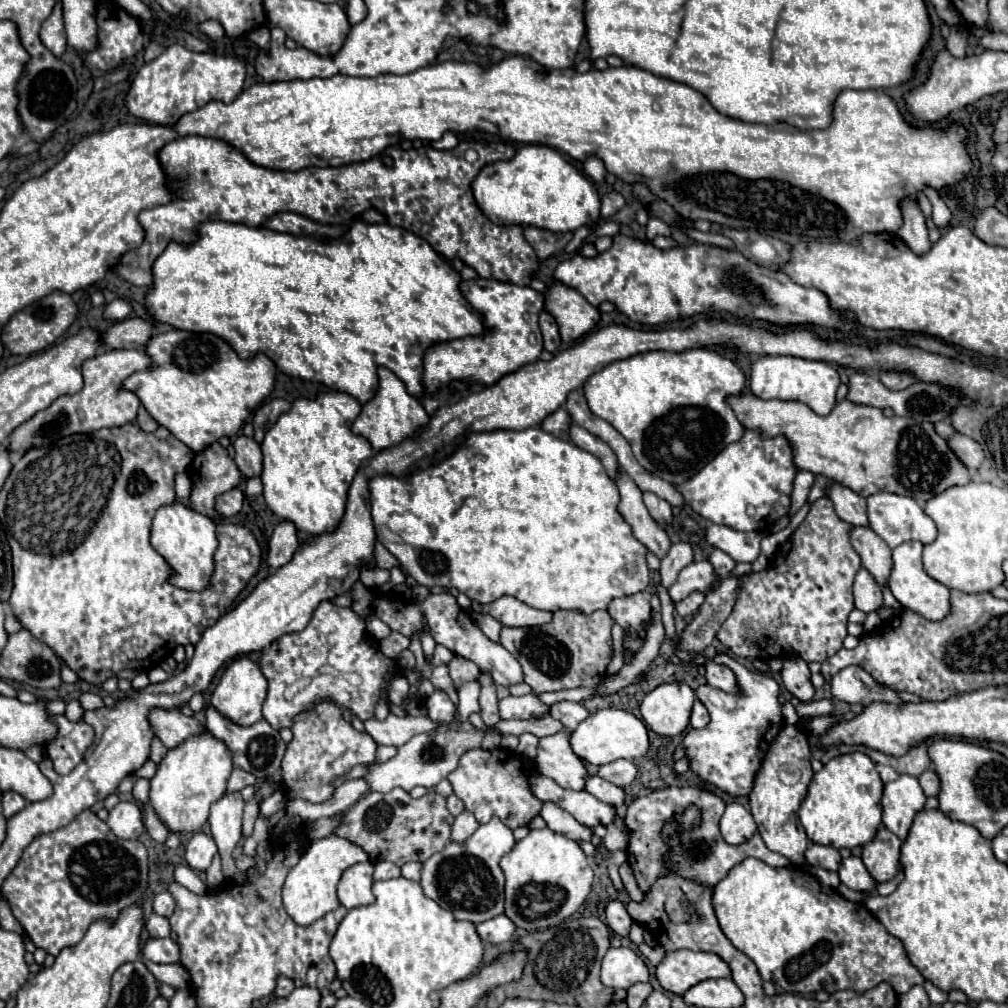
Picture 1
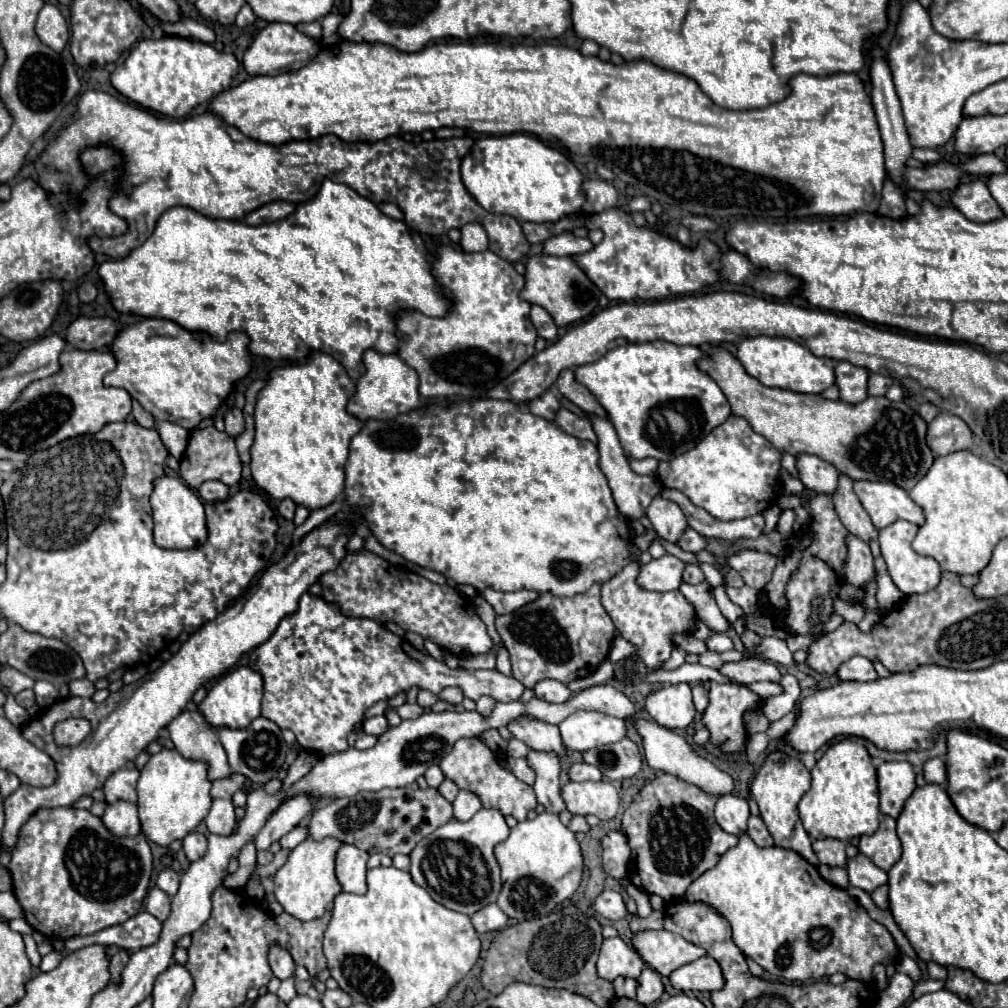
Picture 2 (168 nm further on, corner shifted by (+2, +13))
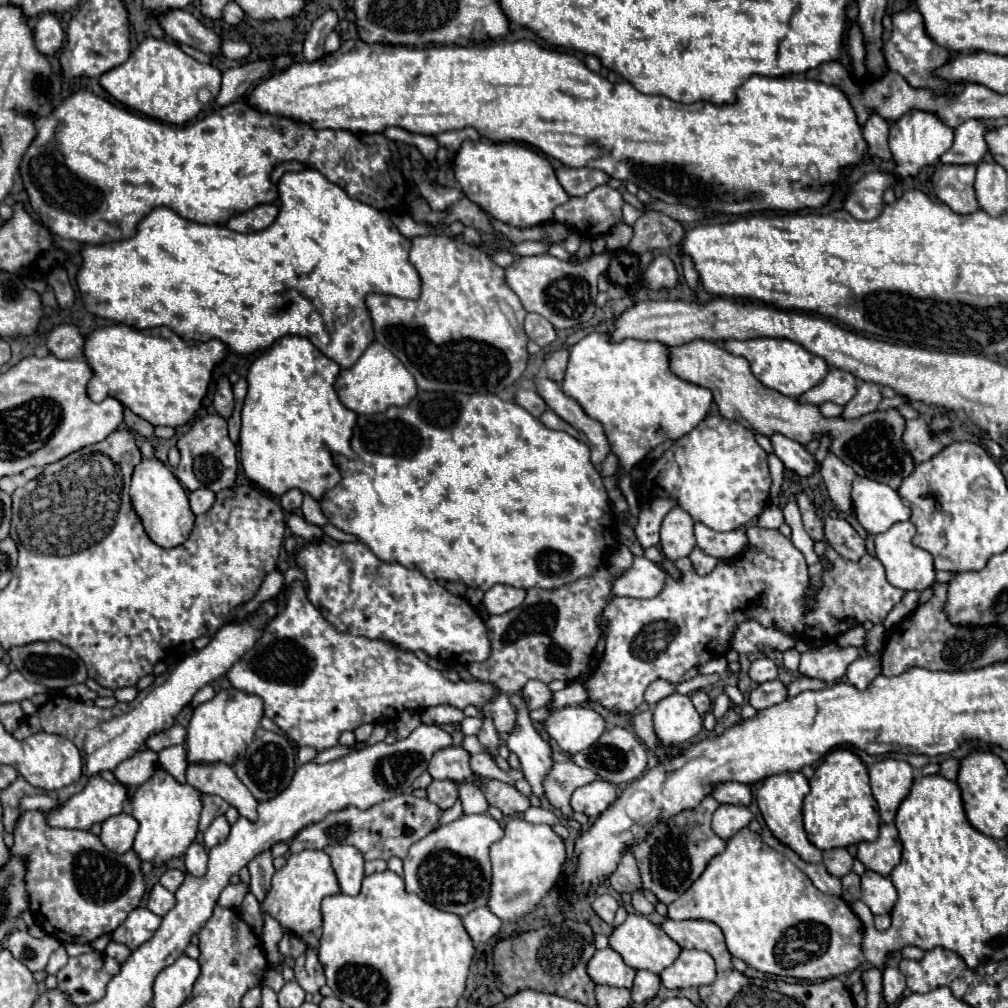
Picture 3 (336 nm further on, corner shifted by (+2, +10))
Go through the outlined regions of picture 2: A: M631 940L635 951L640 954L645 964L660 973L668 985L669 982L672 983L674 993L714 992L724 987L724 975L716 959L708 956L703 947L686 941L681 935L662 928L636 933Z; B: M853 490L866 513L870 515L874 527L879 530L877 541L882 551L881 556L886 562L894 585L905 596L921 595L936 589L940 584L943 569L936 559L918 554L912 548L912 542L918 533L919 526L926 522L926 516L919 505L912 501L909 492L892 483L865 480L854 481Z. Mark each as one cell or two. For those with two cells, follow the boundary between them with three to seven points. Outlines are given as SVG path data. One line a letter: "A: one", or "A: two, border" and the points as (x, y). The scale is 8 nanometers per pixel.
A: two, border (707, 956), (700, 956), (692, 962), (682, 964), (668, 976), (667, 980)
B: two, border (919, 525), (901, 519), (879, 530)

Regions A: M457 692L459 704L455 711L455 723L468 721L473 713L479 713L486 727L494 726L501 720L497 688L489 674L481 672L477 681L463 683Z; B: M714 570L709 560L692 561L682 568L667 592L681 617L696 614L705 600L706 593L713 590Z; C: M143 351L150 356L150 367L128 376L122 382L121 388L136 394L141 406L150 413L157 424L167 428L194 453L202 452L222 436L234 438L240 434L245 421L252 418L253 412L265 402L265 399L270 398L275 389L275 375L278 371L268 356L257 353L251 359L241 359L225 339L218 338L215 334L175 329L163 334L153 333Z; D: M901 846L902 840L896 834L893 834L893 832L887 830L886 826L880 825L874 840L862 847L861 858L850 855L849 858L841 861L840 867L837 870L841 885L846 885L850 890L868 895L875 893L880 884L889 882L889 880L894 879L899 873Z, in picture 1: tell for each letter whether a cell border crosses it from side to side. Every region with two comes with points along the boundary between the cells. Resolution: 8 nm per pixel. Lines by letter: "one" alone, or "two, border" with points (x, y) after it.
A: two, border (477, 681), (480, 687), (478, 694), (479, 713)
B: two, border (705, 593), (698, 590), (693, 591), (676, 603)
C: one
D: two, border (861, 858), (865, 868), (878, 885)

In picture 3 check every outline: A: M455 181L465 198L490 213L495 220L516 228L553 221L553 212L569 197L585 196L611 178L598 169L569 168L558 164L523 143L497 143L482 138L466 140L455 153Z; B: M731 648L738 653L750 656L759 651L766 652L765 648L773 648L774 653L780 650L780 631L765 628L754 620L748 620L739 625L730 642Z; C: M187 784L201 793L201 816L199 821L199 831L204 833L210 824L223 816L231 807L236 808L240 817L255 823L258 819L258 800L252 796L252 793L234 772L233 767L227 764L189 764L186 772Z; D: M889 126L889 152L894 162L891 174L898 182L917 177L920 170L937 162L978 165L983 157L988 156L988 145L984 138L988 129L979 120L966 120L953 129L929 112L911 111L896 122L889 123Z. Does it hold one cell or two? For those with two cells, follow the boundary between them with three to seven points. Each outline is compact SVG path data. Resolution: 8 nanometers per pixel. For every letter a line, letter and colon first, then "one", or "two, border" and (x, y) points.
A: two, border (555, 166), (554, 172), (557, 181), (568, 197)
B: one
C: two, border (201, 794), (218, 795), (230, 807)
D: two, border (954, 129), (952, 143), (939, 157), (939, 161)

